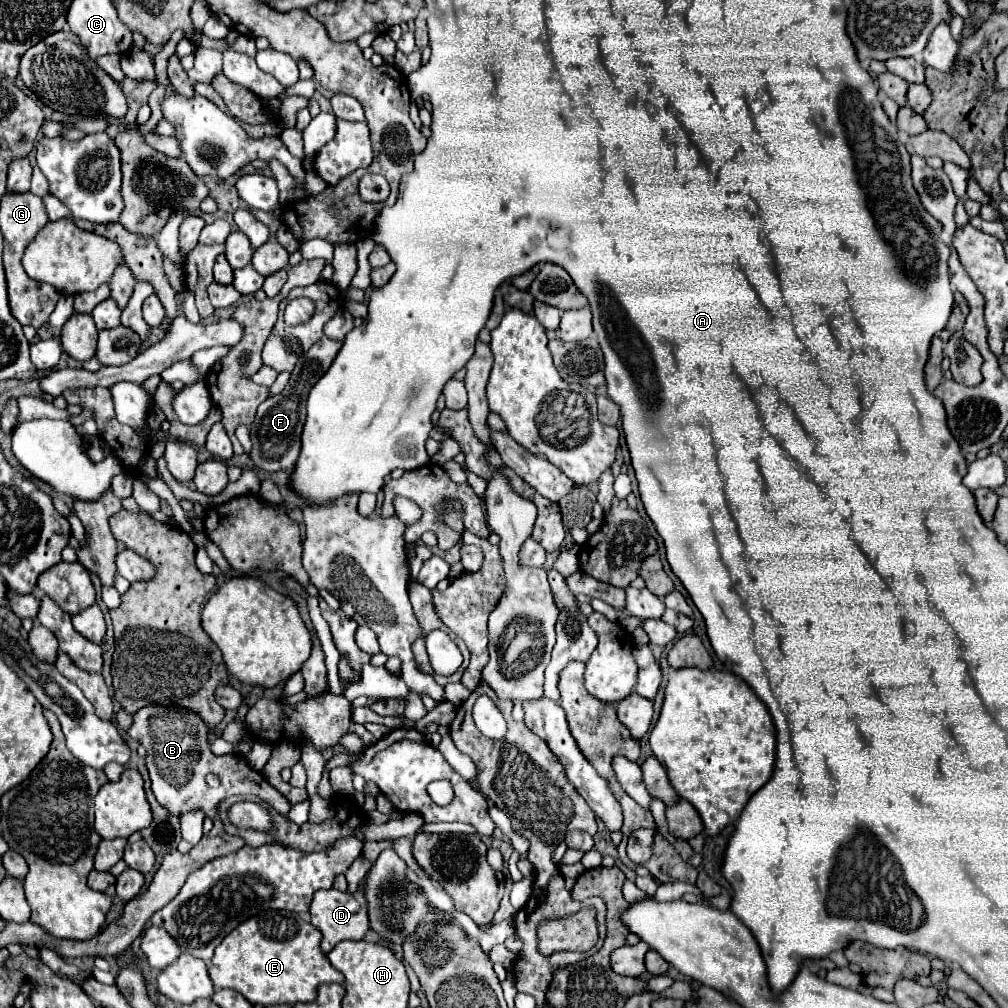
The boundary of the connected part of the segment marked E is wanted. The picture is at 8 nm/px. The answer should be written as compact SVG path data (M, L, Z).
M264 911L250 917L224 937L216 947L208 973L218 989L234 989L252 1005L310 1003L320 983L344 983L344 975L332 969L320 949L322 933L306 919L290 911Z

